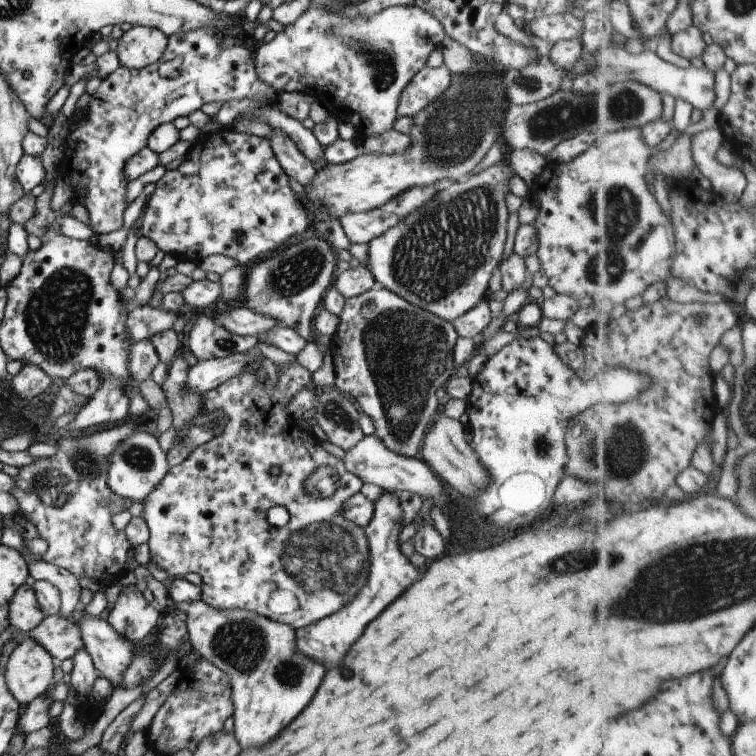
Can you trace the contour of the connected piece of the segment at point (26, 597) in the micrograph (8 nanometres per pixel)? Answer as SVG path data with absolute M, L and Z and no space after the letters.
M26 583L17 588L12 596L8 616L10 616L10 625L22 634L28 634L46 618L40 610L40 604L38 604L34 591Z

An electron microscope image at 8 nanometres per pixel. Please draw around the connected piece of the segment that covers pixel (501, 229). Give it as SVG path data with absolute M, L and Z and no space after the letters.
M501 160L474 176L446 185L422 208L371 240L367 267L374 280L448 322L472 310L485 298L489 280L504 254L509 216L506 196L514 174L510 164Z

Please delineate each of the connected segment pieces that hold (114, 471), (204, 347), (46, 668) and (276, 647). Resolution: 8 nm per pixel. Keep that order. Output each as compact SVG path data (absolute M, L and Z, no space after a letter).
M150 428L136 430L120 442L118 448L110 458L110 470L108 472L108 486L118 495L130 498L132 502L141 502L162 482L162 478L168 474L168 452L160 448L157 436L153 435Z
M205 313L194 322L190 330L185 331L183 338L188 350L200 362L246 352L259 342L257 336L240 336L228 332L214 317Z
M26 637L6 664L6 686L20 705L29 705L52 685L54 658L38 642Z
M200 600L178 607L187 616L189 641L198 652L226 672L232 687L234 735L242 750L262 748L310 704L326 667L296 648L296 629L250 610L216 610Z

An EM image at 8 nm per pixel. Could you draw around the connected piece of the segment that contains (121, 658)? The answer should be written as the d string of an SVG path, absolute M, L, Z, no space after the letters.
M84 616L77 621L84 648L90 654L100 674L113 688L120 687L120 680L134 658L134 642L118 634L108 621L98 616Z

